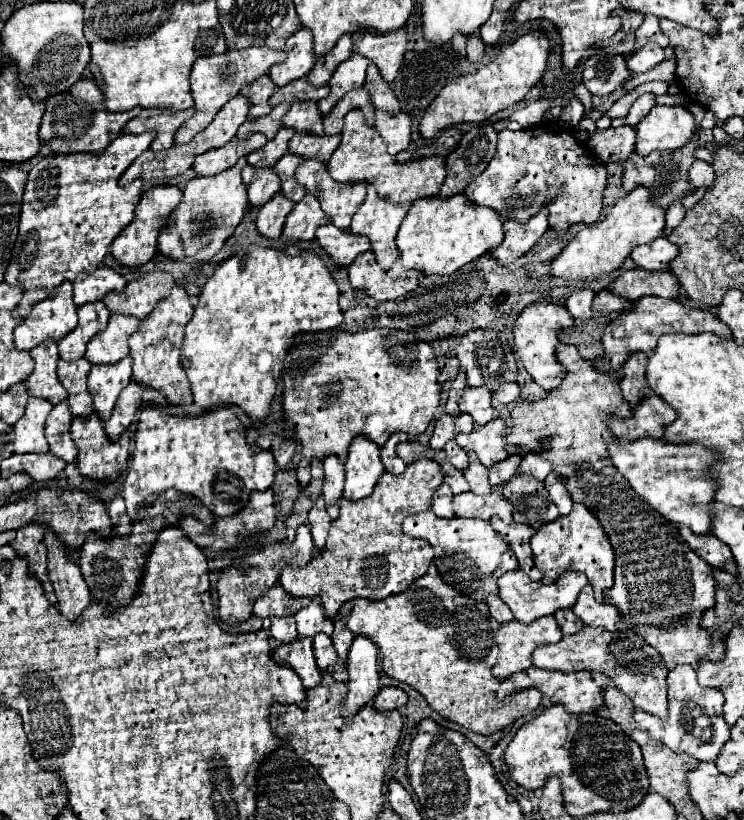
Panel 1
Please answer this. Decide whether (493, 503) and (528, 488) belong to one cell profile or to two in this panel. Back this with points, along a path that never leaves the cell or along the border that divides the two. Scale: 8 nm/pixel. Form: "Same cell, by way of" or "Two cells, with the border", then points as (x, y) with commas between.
Two cells, with the border (499, 489), (500, 494), (502, 494), (502, 496), (505, 499), (508, 499), (513, 504), (514, 522)

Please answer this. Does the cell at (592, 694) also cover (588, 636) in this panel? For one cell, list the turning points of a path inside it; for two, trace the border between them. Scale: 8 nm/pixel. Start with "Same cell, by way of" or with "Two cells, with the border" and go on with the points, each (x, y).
Two cells, with the border (533, 666), (547, 671), (560, 671), (563, 673), (583, 671), (591, 672)

